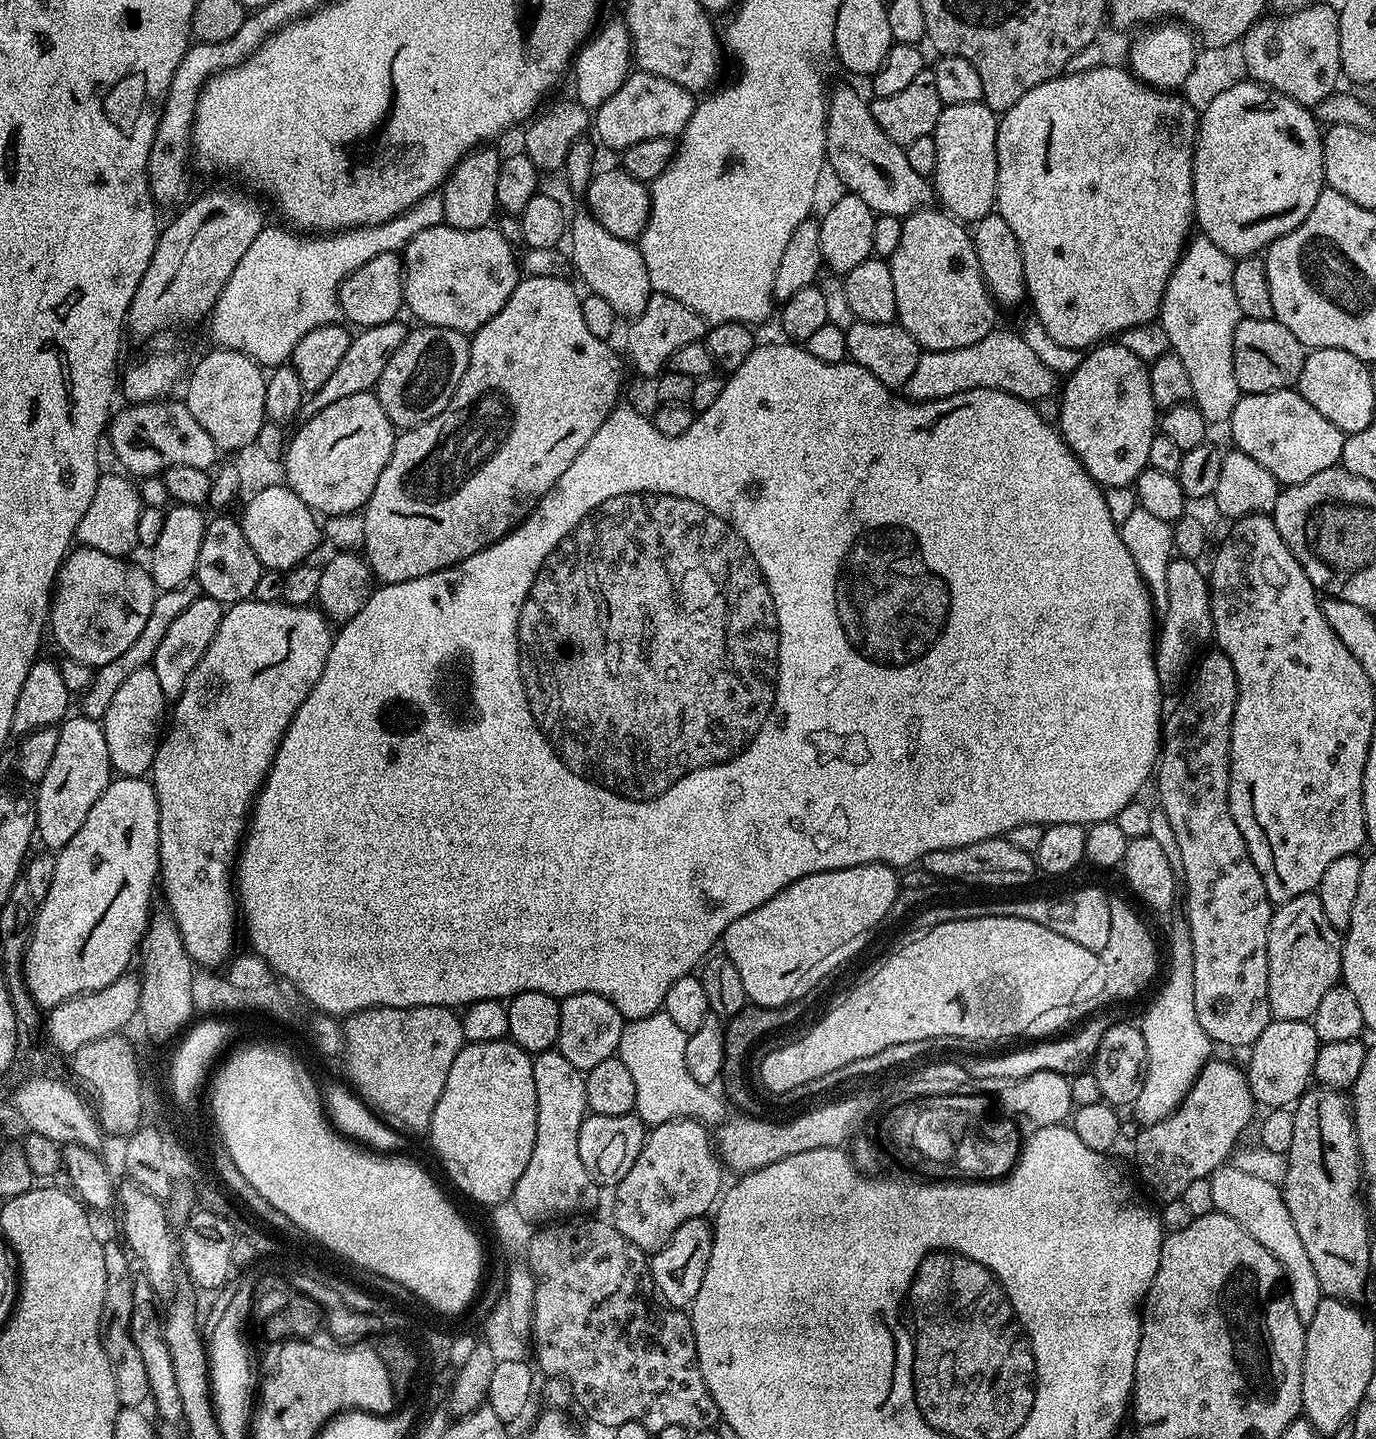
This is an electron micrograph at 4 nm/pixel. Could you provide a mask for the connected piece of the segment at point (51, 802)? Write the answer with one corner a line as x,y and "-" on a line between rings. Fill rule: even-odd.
72,714
59,725
57,734
57,746
50,766
46,769
45,776
38,783
34,792
36,801
36,836
45,849
59,850
78,834
82,822
86,822
86,814
90,814
90,806
98,802
98,798
106,790
106,786
114,779
112,763
110,762
110,750
106,750
106,734
104,725
99,720
92,720
83,714

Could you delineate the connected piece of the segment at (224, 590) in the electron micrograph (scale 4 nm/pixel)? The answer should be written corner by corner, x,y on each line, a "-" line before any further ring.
216,514
204,526
202,546
198,549
198,566
195,579
200,583
203,595
214,598
218,603
231,606
240,600
255,597
258,578
262,565
258,554
246,542
246,534
242,530
239,519
232,520
228,514

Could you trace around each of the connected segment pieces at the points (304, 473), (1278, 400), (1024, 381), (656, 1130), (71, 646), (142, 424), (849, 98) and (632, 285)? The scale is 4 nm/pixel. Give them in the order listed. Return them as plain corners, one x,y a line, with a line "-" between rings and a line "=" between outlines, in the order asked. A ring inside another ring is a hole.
371,391
350,394
350,398
342,398
333,405
326,406
320,413
305,419
296,433
291,433
287,441
286,451
282,457
284,476
289,488
310,506
312,511
325,517
347,516
356,514
368,503
370,494
374,494
374,486
378,486
378,474
386,470
386,462
390,462
392,447
396,444
397,429
390,422
386,410
380,400
=
1285,390
1283,392
1249,392
1236,404
1236,409
1230,421
1232,427
1232,436
1236,439
1235,447
1241,452
1250,454
1254,458
1254,462
1262,462
1262,466
1266,466
1266,470
1270,470
1270,474
1274,474
1274,478
1280,481
1281,485
1301,484
1310,478
1314,478
1314,474
1322,474
1322,470
1327,468
1335,468
1340,464
1340,455
1342,454
1342,446
1344,445
1345,433
1340,431
1338,426
1334,426
1334,422
1330,422
1326,418
1322,418
1322,414
1318,414
1318,410
1314,410
1314,406
1310,406
1310,402
1306,402
1306,398
1302,398
1299,391
=
995,328
971,346
960,347
958,350
923,351
907,382
906,394
909,399
920,403
952,397
968,389
998,389
1034,404
1036,400
1052,394
1054,396
1055,386
1057,389
1056,373
1042,365
1034,350
1026,344
1023,335
=
671,1120
665,1124
655,1125
645,1135
642,1150
638,1158
634,1158
634,1166
630,1166
626,1178
622,1178
622,1182
614,1185
616,1201
612,1204
611,1223
645,1254
658,1252
662,1246
666,1246
666,1242
670,1242
678,1226
699,1216
707,1217
713,1211
714,1205
722,1195
720,1172
722,1173
722,1161
714,1147
713,1137
700,1121
=
83,546
73,547
65,556
52,598
50,636
52,632
67,659
95,670
126,654
138,634
142,634
158,589
151,571
130,561
=
161,398
150,404
132,404
111,417
106,440
112,443
112,452
125,473
145,478
160,476
170,467
192,466
211,469
218,449
214,438
202,430
194,414
179,399
=
852,88
831,89
828,96
828,117
826,118
826,150
824,151
827,167
845,184
851,195
862,198
866,206
882,216
909,216
919,208
931,205
934,200
934,188
923,176
910,167
904,148
893,140
878,126
869,101
863,100
=
581,210
573,220
571,217
570,240
571,236
570,264
574,272
577,272
588,283
587,291
598,298
606,298
606,302
610,302
617,317
635,318
638,314
642,314
642,310
646,310
646,302
650,302
654,293
650,286
650,274
646,274
644,255
640,253
639,247
631,240
623,240
610,234
610,230
606,230
606,226
599,224
591,214
584,210

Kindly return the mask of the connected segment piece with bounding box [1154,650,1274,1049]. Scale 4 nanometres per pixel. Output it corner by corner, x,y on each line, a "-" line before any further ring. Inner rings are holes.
1209,651
1196,664
1186,687
1183,689
1183,694
1184,697
1177,702
1176,709
1169,716
1167,713
1162,724
1162,753
1158,761
1158,767
1154,772
1154,785
1156,784
1156,792
1160,795
1159,811
1164,812
1166,818
1170,818
1170,827
1174,829
1174,835
1178,837
1178,851
1182,853
1183,869
1185,871
1182,888
1183,891
1184,888
1188,891
1186,919
1188,921
1189,937
1192,939
1193,946
1194,1009
1198,1016
1199,1025
1202,1026
1202,1030
1206,1032
1213,1042
1217,1045
1225,1044
1228,1048
1245,1047
1244,1049
1247,1049
1255,1044
1257,1038
1262,1034
1262,1030
1266,1030
1266,1026
1274,1019
1268,1001
1268,931
1270,930
1274,905
1272,899
1266,894
1262,874
1258,874
1258,870
1250,858
1248,847
1242,838
1242,830
1238,830
1228,805
1228,755
1230,754
1230,734
1232,733
1234,706
1238,698
1238,682
1230,658
1226,658
1226,654
1222,651

